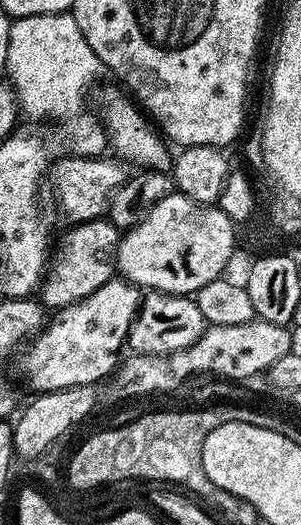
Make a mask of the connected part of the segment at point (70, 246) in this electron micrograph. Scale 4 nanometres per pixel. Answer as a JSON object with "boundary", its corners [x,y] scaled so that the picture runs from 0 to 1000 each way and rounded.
{"boundary":[[[362,417],[286,419],[226,432],[219,444],[173,472],[163,509],[133,541],[133,571],[156,589],[219,587],[259,571],[292,568],[332,545],[355,541],[385,518],[385,470],[399,455],[399,436]]]}

